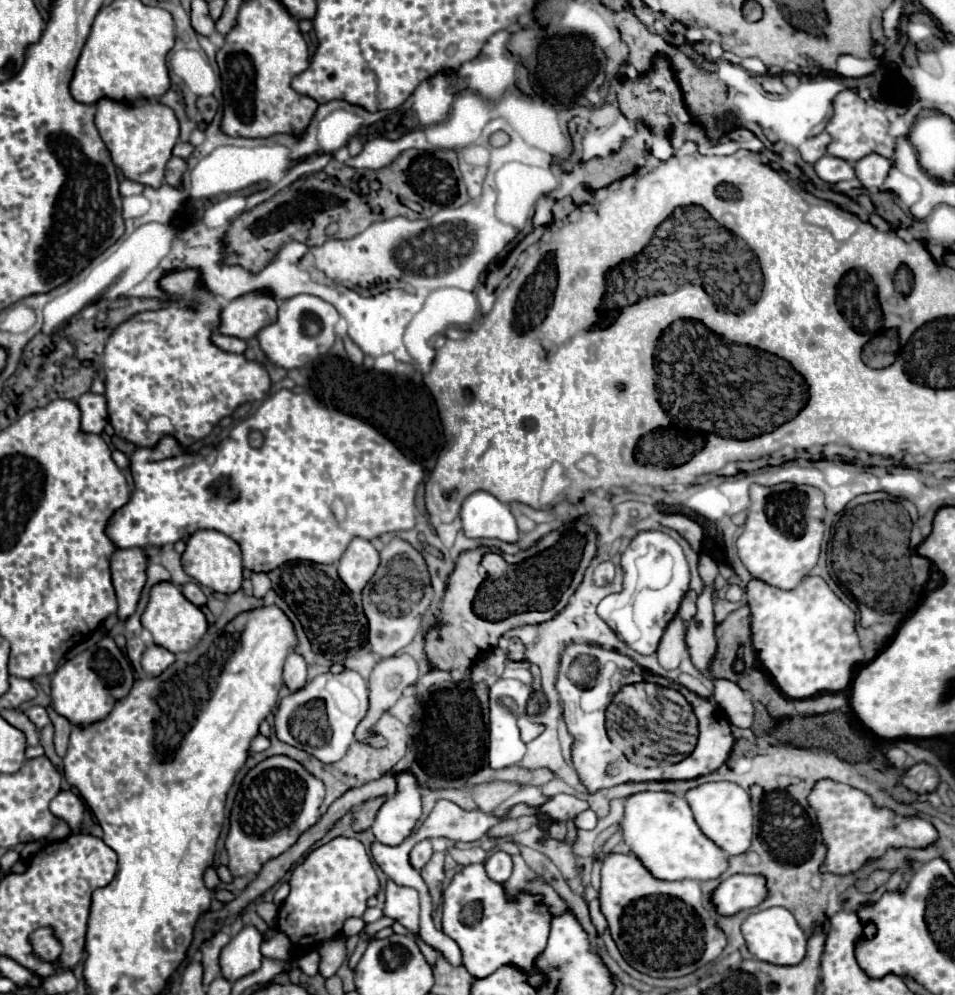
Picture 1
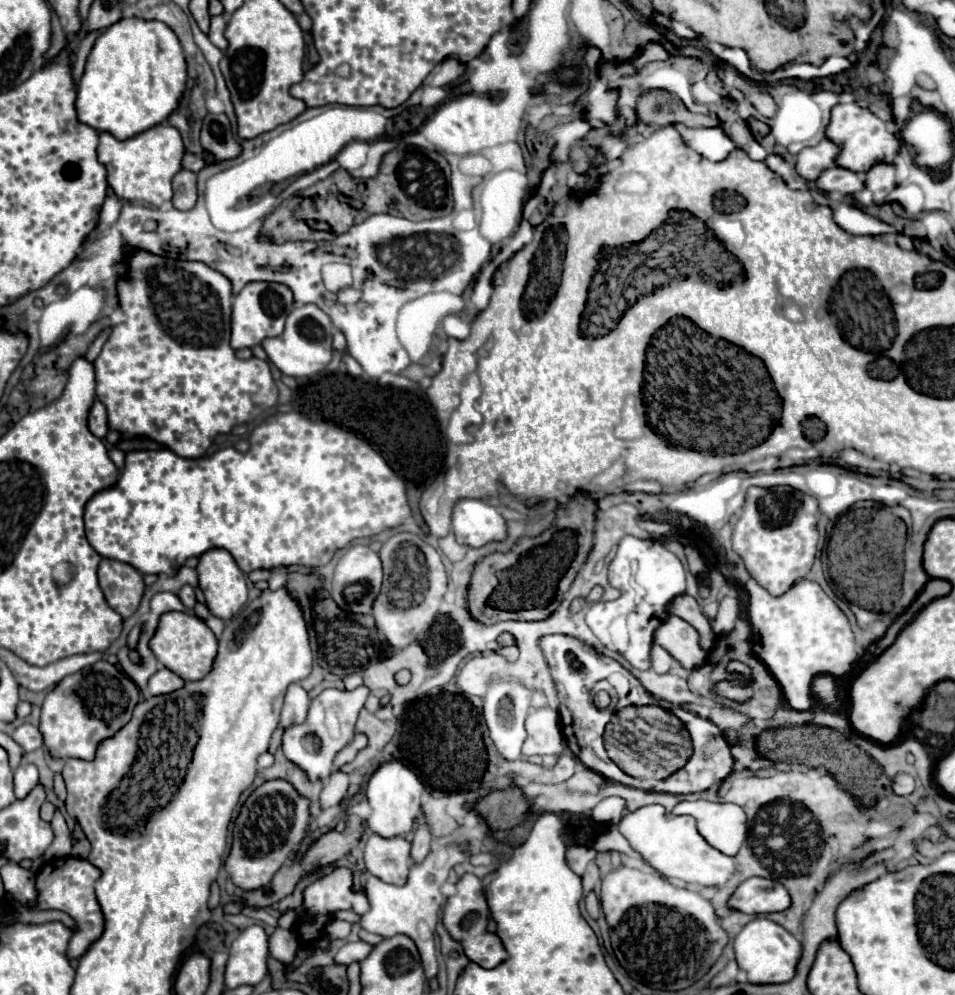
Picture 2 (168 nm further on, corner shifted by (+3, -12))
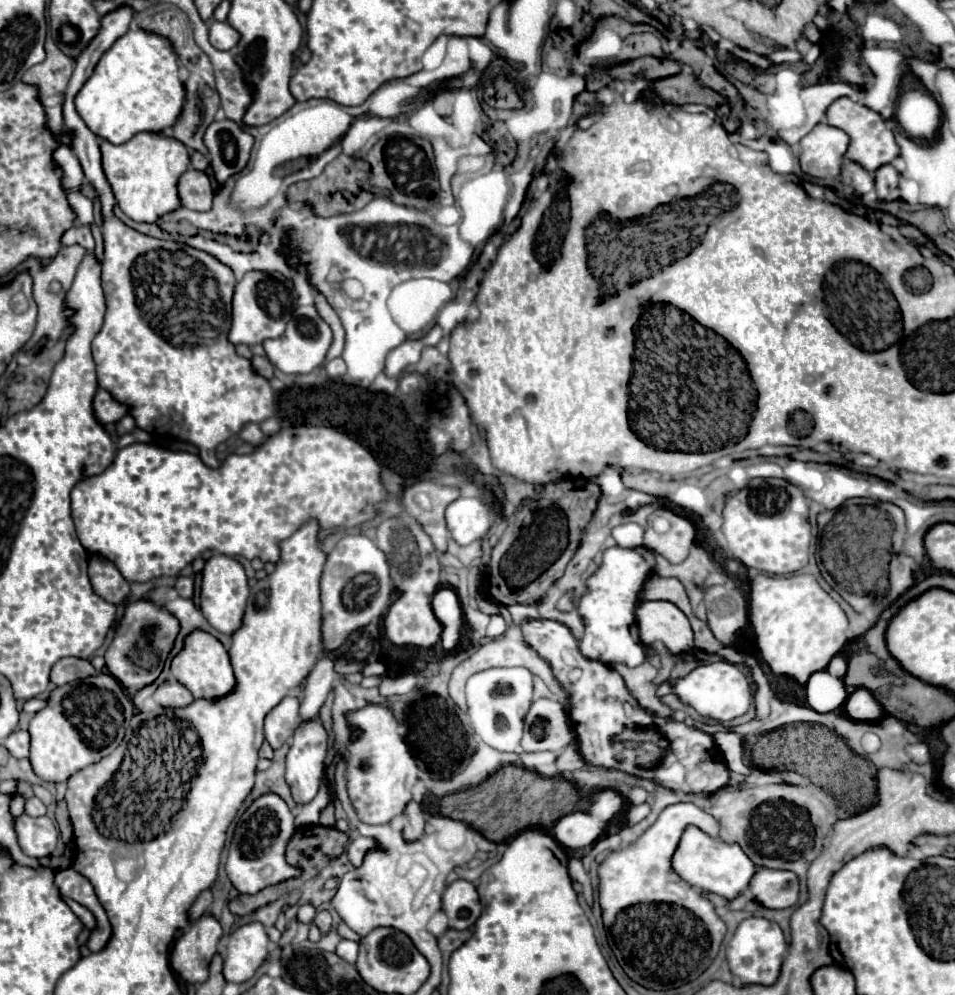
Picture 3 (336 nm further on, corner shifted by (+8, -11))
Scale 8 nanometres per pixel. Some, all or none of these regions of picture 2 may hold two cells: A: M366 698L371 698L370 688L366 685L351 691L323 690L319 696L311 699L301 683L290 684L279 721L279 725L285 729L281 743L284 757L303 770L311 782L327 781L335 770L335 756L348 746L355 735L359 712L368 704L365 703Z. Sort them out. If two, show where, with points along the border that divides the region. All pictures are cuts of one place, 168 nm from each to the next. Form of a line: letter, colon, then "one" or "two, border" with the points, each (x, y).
A: two, border (311, 699), (305, 719), (301, 723), (289, 725), (285, 729)

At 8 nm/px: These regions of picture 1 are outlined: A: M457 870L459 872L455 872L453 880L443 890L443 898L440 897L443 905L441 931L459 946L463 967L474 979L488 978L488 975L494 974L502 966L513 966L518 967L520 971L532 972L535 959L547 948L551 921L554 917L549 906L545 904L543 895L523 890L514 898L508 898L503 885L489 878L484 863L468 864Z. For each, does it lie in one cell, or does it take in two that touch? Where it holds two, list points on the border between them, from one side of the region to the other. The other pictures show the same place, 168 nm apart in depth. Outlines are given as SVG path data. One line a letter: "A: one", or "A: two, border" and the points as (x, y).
A: one

